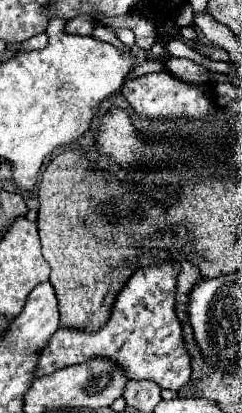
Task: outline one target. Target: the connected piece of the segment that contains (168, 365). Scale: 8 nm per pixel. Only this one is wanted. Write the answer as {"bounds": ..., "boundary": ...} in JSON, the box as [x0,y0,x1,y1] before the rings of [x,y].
{"bounds":[36,260,192,390],"boundary":[[[174,260],[162,266],[152,266],[136,272],[128,280],[124,290],[118,294],[112,318],[98,332],[82,332],[70,328],[56,330],[48,346],[40,354],[36,376],[50,374],[56,372],[58,368],[66,368],[72,364],[80,364],[96,356],[108,356],[124,368],[130,380],[146,378],[154,380],[160,388],[180,390],[190,380],[192,368],[188,350],[182,340],[182,328],[174,312],[178,272],[180,266]]]}

